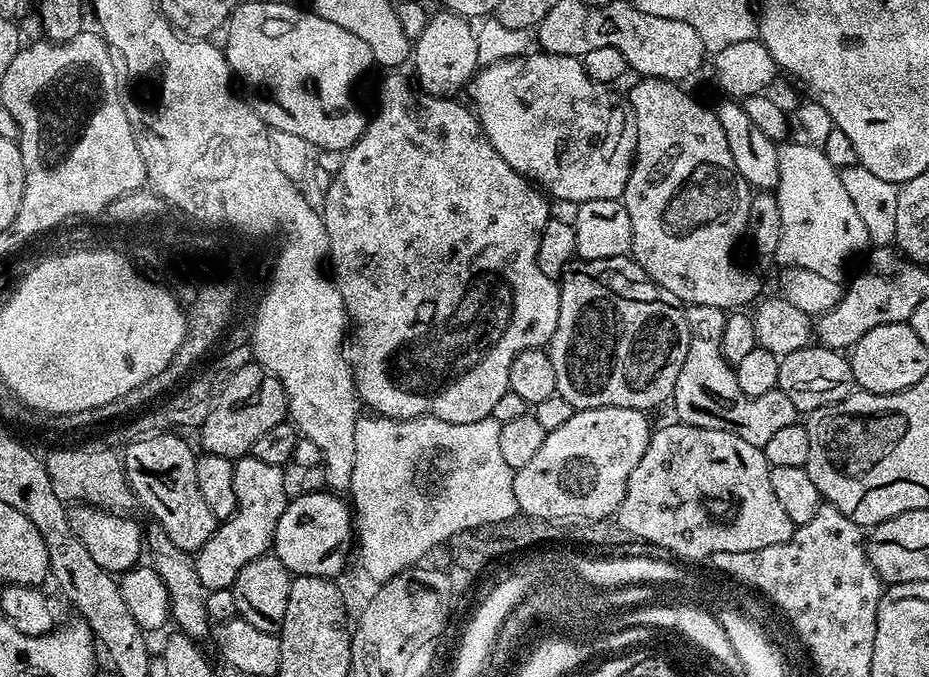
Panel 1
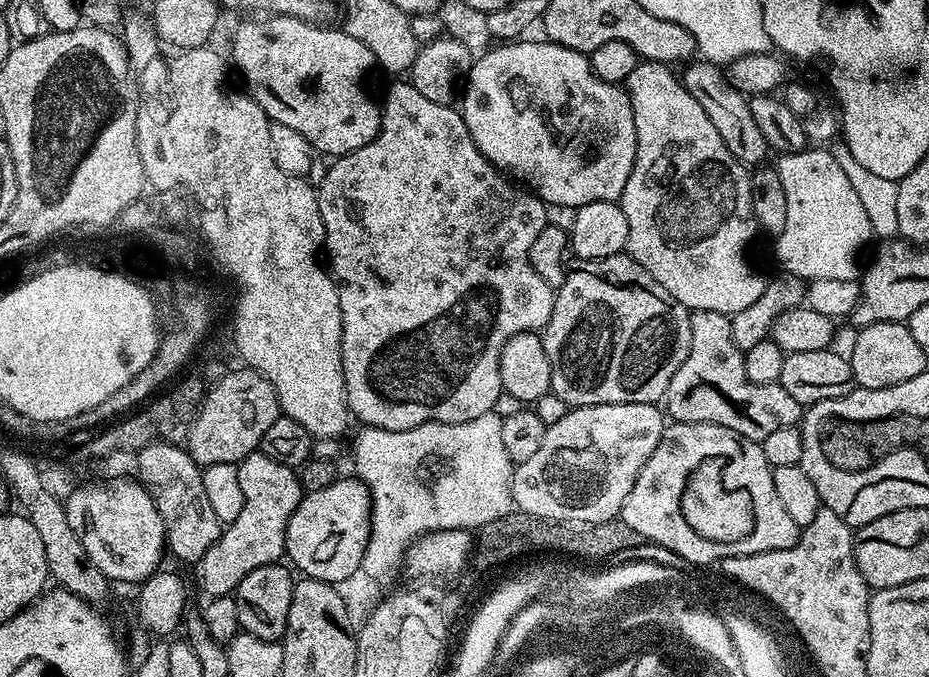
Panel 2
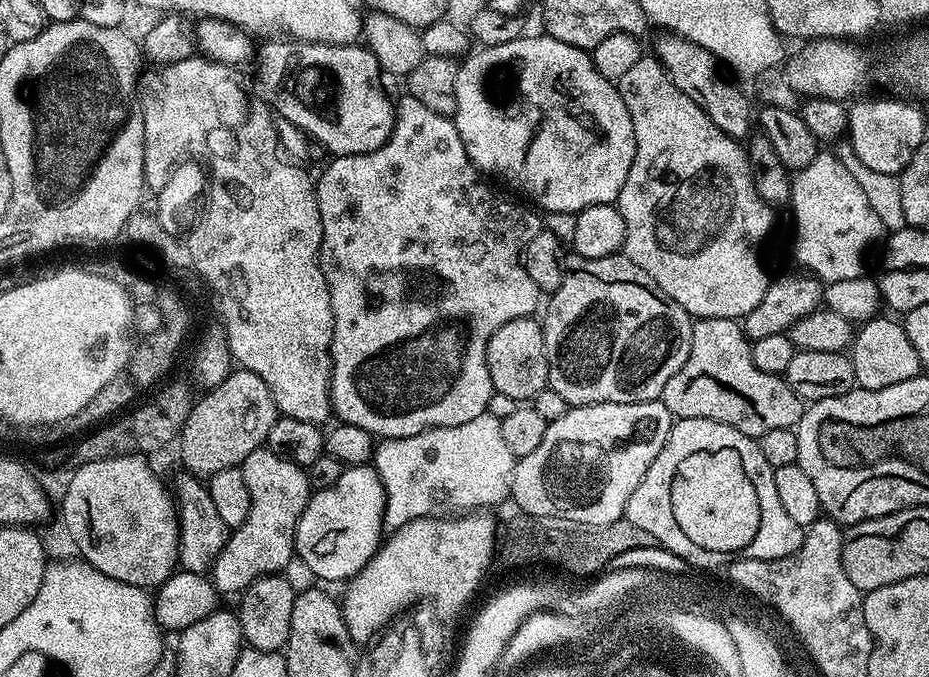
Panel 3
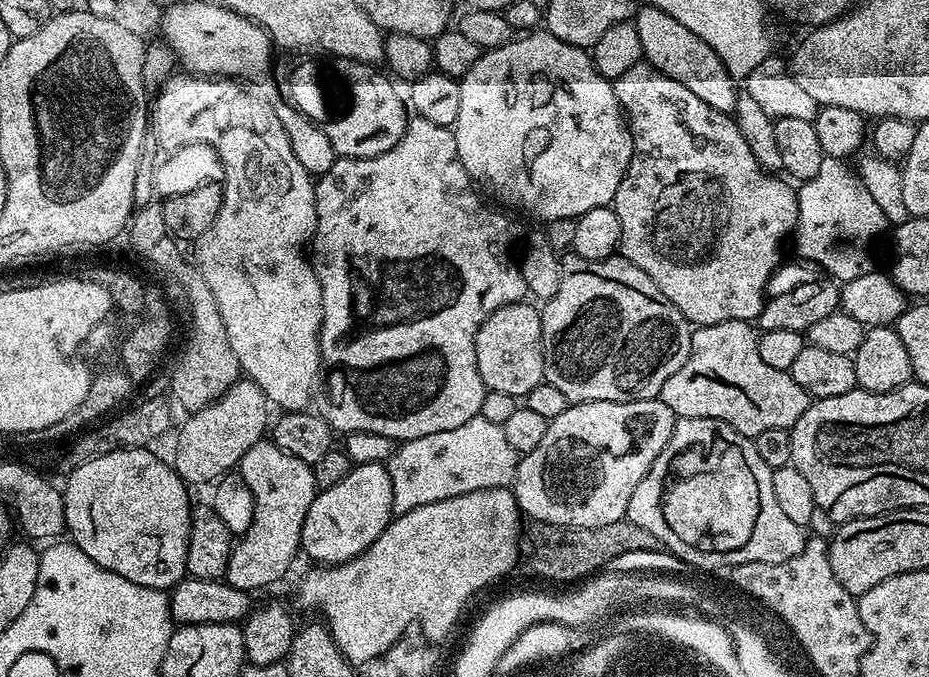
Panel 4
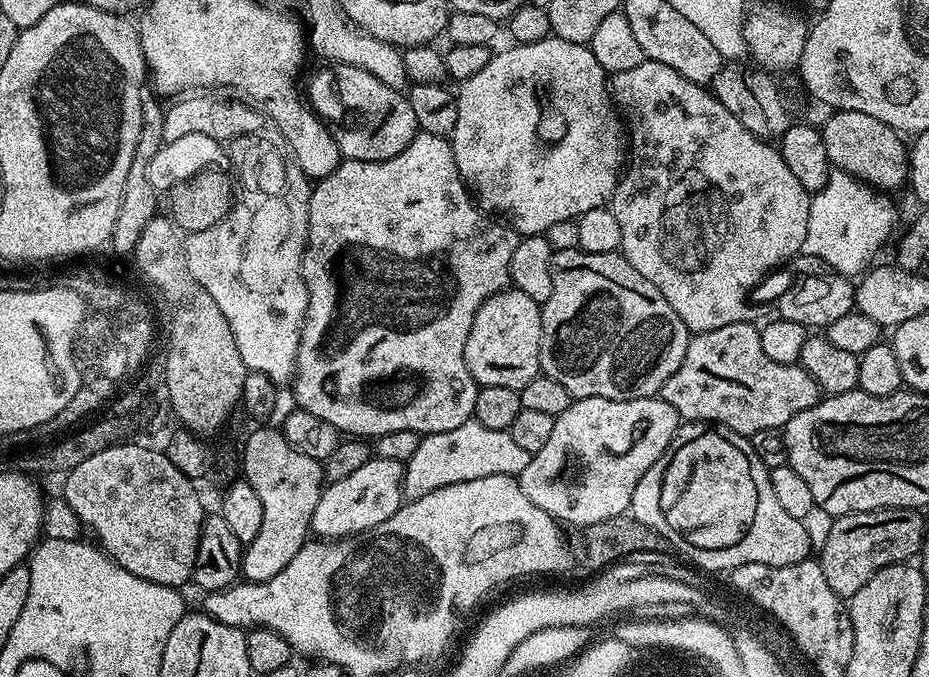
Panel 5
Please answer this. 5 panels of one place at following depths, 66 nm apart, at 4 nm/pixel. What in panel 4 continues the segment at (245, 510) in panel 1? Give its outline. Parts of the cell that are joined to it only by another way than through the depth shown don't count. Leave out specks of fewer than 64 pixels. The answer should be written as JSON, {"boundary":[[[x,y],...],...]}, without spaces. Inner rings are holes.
{"boundary":[[[271,439],[259,440],[238,462],[238,475],[250,486],[254,494],[254,522],[244,536],[233,543],[228,559],[228,569],[223,579],[238,590],[255,594],[259,588],[276,584],[288,572],[296,552],[301,551],[302,522],[306,522],[306,510],[317,494],[312,465],[286,454]]]}

